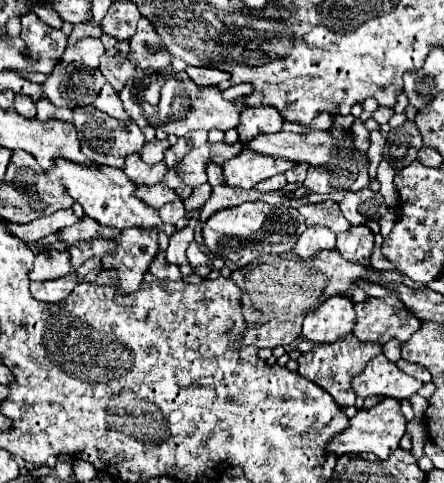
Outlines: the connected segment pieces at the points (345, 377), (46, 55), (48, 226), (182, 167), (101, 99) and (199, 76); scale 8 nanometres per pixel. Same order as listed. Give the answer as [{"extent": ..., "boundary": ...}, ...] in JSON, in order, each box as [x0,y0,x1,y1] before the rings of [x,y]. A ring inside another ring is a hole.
[{"extent":[298,334,382,406],"boundary":[[[346,334],[342,340],[336,340],[334,344],[312,344],[312,348],[298,358],[298,374],[312,380],[320,388],[324,388],[336,400],[338,406],[354,406],[356,394],[350,386],[350,380],[358,376],[366,368],[368,360],[380,352],[382,352],[380,344],[360,342],[354,338],[354,334]],[[346,354],[348,354],[348,360],[346,360]]]},{"extent":[22,12,66,74],"boundary":[[[34,12],[22,16],[22,34],[26,54],[36,62],[36,72],[50,74],[66,50],[66,34],[46,26]]]},{"extent":[6,210,78,244],"boundary":[[[60,210],[60,212],[52,214],[52,216],[38,218],[34,222],[30,222],[30,224],[12,224],[12,222],[8,222],[6,226],[8,226],[10,234],[14,234],[16,238],[30,244],[30,242],[36,242],[36,240],[40,240],[40,238],[44,238],[48,234],[54,234],[54,232],[66,228],[66,226],[72,226],[76,222],[78,222],[78,218],[76,218],[76,214],[72,210]]]},{"extent":[162,144,210,188],"boundary":[[[204,144],[200,148],[192,148],[180,164],[168,168],[168,174],[162,178],[162,184],[168,188],[176,188],[176,186],[190,186],[190,188],[198,188],[202,184],[208,182],[204,166],[210,162],[210,146]]]},{"extent":[94,84,130,122],"boundary":[[[106,84],[106,86],[102,88],[102,92],[98,94],[94,106],[96,106],[100,112],[104,112],[104,114],[108,114],[108,116],[112,116],[112,118],[116,118],[116,120],[122,120],[122,122],[130,120],[130,116],[128,116],[128,114],[124,112],[124,108],[122,108],[122,102],[120,102],[116,90],[114,90],[110,84]]]},{"extent":[186,66,228,88],"boundary":[[[188,66],[186,74],[200,88],[204,88],[204,86],[216,86],[218,82],[228,80],[228,74],[222,74],[220,70],[214,70],[214,68],[194,68],[194,66]]]}]

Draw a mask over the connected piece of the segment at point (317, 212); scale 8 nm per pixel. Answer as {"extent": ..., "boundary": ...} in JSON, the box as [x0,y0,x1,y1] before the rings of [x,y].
{"extent":[298,200,350,232],"boundary":[[[328,200],[328,202],[320,202],[320,204],[308,204],[308,206],[300,206],[298,212],[304,216],[306,224],[324,224],[326,228],[330,228],[332,232],[346,232],[350,228],[350,224],[346,222],[346,218],[340,216],[338,204]]]}

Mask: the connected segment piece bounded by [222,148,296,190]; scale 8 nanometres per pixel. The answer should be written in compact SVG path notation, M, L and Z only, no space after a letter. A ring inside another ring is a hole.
M244 148L238 156L224 162L224 184L240 190L250 190L264 178L274 174L284 174L288 168L296 166L296 162L284 158L270 158L258 152ZM244 160L244 162L238 162Z

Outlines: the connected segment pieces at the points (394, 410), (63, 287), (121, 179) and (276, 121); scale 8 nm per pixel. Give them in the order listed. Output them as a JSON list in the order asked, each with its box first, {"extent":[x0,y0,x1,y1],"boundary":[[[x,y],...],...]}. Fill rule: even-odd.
[{"extent":[326,398,406,460],"boundary":[[[384,398],[382,402],[378,402],[372,408],[358,410],[356,416],[350,418],[348,428],[330,440],[330,444],[326,446],[326,452],[334,454],[334,456],[342,456],[342,454],[350,454],[350,452],[352,454],[374,452],[380,460],[384,460],[398,448],[404,434],[406,434],[406,420],[400,412],[400,402],[394,398]]]},{"extent":[30,272,78,304],"boundary":[[[70,272],[70,274],[62,276],[62,278],[56,278],[56,280],[32,282],[30,284],[30,292],[32,292],[32,296],[36,300],[56,304],[56,302],[62,302],[74,290],[76,284],[78,284],[78,274]]]},{"extent":[44,158,174,236],"boundary":[[[54,158],[54,166],[44,170],[44,174],[50,180],[60,180],[68,192],[68,196],[72,196],[78,204],[82,204],[86,216],[90,216],[92,220],[104,224],[104,226],[112,226],[118,230],[130,228],[130,226],[144,226],[146,230],[162,230],[168,236],[174,234],[174,226],[172,224],[164,224],[158,216],[158,210],[150,210],[150,206],[146,206],[144,202],[138,202],[138,198],[134,198],[134,190],[136,186],[130,182],[130,178],[118,170],[118,168],[110,168],[110,166],[84,166],[78,162],[70,162],[66,158]]]},{"extent":[238,106,282,146],"boundary":[[[264,106],[264,108],[246,108],[240,114],[238,124],[238,142],[244,146],[244,142],[252,142],[260,134],[276,134],[282,130],[282,118],[278,110]]]}]

